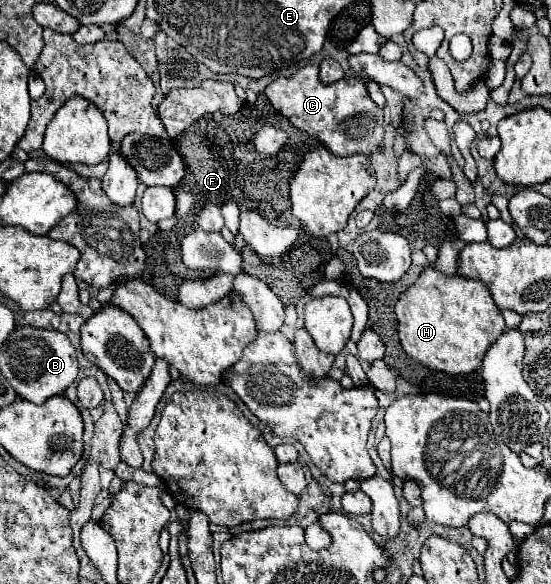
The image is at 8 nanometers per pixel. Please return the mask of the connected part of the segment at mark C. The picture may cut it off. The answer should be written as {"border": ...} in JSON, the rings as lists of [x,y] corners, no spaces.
{"border":[[[308,64],[288,78],[276,78],[270,82],[266,86],[266,96],[296,128],[316,136],[318,142],[326,144],[336,156],[372,154],[380,148],[384,138],[382,108],[372,102],[366,82],[360,78],[346,76],[334,84],[324,84],[318,80],[318,64]]]}

